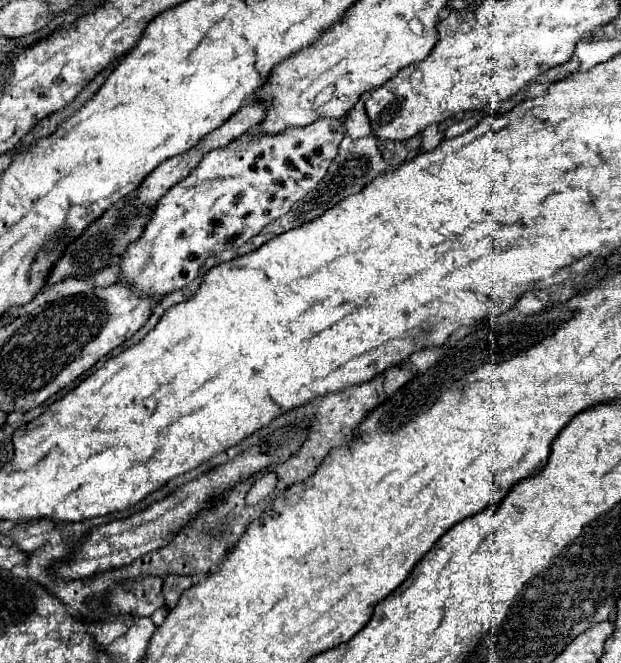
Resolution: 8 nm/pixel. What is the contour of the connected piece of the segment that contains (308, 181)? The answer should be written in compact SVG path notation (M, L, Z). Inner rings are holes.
M342 116L342 118L320 118L320 120L316 120L316 122L308 124L308 126L286 128L284 132L278 132L278 134L252 134L252 132L246 132L246 134L242 134L238 140L230 142L226 148L222 148L222 150L212 150L206 158L202 158L202 162L194 168L194 172L192 172L188 178L184 178L180 184L172 186L172 190L168 190L168 192L158 200L158 204L156 204L156 216L152 216L152 224L148 224L148 228L144 230L144 236L142 236L136 244L132 244L132 248L128 248L128 252L124 254L124 260L120 262L120 266L122 266L122 274L120 274L120 276L122 276L122 282L132 284L132 286L136 288L138 294L142 294L142 292L150 292L150 294L158 294L158 296L170 294L170 292L174 292L174 290L180 290L180 288L188 286L188 284L200 274L200 268L204 266L204 262L206 262L210 256L216 256L216 254L220 254L220 252L224 252L224 250L230 250L230 248L240 248L244 242L248 242L250 238L254 238L256 234L260 234L264 226L268 226L270 222L274 222L274 220L278 220L280 216L284 216L284 214L292 208L294 202L302 200L308 192L312 192L314 188L318 188L320 180L322 180L322 178L326 176L326 172L328 172L328 166L334 162L334 158L336 158L336 154L338 154L338 146L340 146L340 142L342 142L344 134L346 134L344 120L346 120L346 116Z

